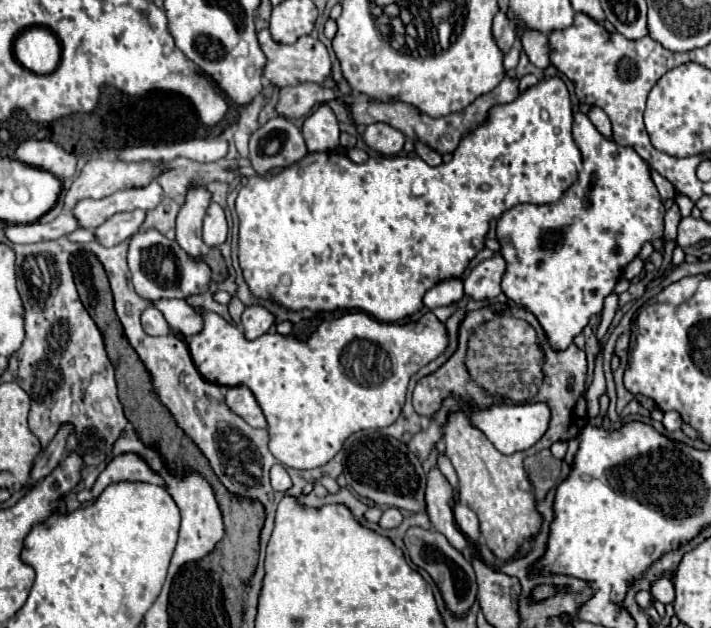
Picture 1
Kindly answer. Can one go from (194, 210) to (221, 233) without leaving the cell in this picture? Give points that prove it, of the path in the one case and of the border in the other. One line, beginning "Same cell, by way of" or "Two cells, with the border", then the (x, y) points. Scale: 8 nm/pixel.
Two cells, with the border (207, 249), (202, 238), (202, 226), (204, 223), (204, 218), (206, 217), (207, 209), (209, 208), (209, 205), (212, 202)

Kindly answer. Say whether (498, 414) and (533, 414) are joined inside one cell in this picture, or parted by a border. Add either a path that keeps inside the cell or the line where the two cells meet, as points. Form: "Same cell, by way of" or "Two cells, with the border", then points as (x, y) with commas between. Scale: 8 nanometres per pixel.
Same cell, by way of (519, 412)

